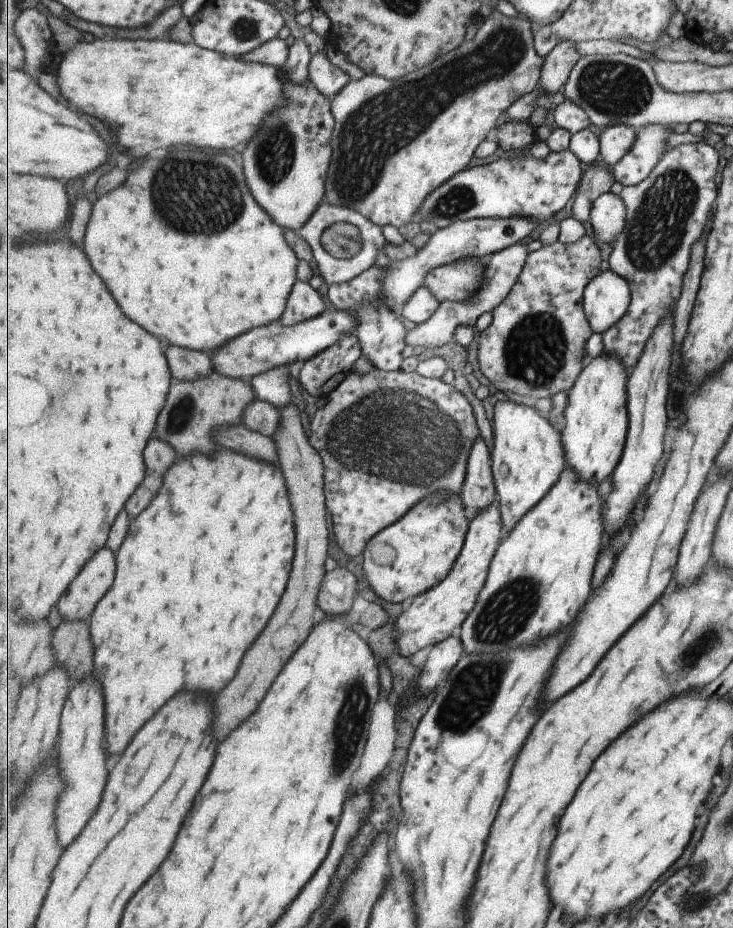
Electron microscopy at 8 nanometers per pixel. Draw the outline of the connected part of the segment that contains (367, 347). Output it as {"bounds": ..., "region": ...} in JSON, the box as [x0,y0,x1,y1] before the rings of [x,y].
{"bounds":[327,260,410,371],"region":[[[391,260],[383,268],[374,264],[353,280],[330,285],[327,291],[328,300],[335,309],[352,315],[356,314],[358,325],[354,333],[361,346],[361,356],[366,356],[375,367],[382,371],[396,371],[401,368],[403,350],[407,346],[405,338],[407,338],[407,332],[410,331],[401,319],[402,311],[388,307],[381,296],[384,281],[388,278],[389,266],[391,266]]]}

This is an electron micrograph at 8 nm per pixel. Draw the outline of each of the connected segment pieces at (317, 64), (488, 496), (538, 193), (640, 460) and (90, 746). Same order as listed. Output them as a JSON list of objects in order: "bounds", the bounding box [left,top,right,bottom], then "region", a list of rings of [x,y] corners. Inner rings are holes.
[{"bounds":[309,52,351,98],"region":[[[321,52],[311,57],[309,78],[325,96],[333,98],[351,82],[341,68],[331,64],[325,53]]]},{"bounds":[460,437,497,520],"region":[[[477,437],[468,460],[468,474],[460,494],[471,520],[497,498],[492,451],[487,442]]]},{"bounds":[413,148,583,232],"region":[[[570,148],[561,152],[551,151],[551,154],[547,154],[547,158],[543,159],[535,158],[529,152],[522,153],[522,155],[515,160],[497,160],[458,172],[453,178],[435,188],[419,207],[413,221],[417,224],[427,222],[431,232],[434,232],[437,229],[447,228],[457,221],[529,215],[539,224],[544,220],[549,220],[551,216],[556,216],[555,214],[559,210],[563,210],[569,204],[569,200],[576,195],[577,189],[580,187],[579,182],[583,178],[581,159]]]},{"bounds":[605,313,676,536],"region":[[[673,313],[665,315],[653,330],[653,334],[645,343],[644,351],[640,359],[631,370],[628,382],[628,411],[631,416],[631,428],[629,428],[629,440],[623,454],[623,460],[616,468],[611,482],[615,486],[607,496],[605,522],[606,536],[613,536],[617,530],[621,530],[639,498],[645,494],[649,482],[655,476],[657,464],[663,460],[665,452],[665,430],[667,430],[667,396],[669,396],[669,368],[674,349],[674,332],[676,331],[676,316]]]},{"bounds":[57,676,107,846],"region":[[[87,676],[83,682],[77,681],[70,690],[62,712],[61,722],[61,762],[65,764],[65,780],[69,784],[65,796],[61,798],[61,812],[57,816],[57,828],[61,832],[61,844],[69,846],[85,828],[89,818],[95,814],[103,788],[107,784],[107,758],[105,758],[105,698],[103,688],[95,676]]]}]

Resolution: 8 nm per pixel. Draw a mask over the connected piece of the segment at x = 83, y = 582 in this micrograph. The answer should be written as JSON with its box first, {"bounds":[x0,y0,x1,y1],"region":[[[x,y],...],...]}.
{"bounds":[57,548,117,620],"region":[[[101,548],[101,552],[93,554],[89,564],[81,568],[81,576],[77,576],[73,586],[69,586],[69,592],[65,592],[65,598],[61,597],[57,604],[63,620],[87,618],[103,594],[113,586],[115,572],[117,562],[111,548]]]}

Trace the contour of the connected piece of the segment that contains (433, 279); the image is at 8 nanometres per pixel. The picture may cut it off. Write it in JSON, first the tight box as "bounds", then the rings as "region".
{"bounds":[423,259,488,303],"region":[[[469,259],[430,270],[423,286],[430,288],[442,303],[444,300],[464,301],[484,285],[488,259]]]}

